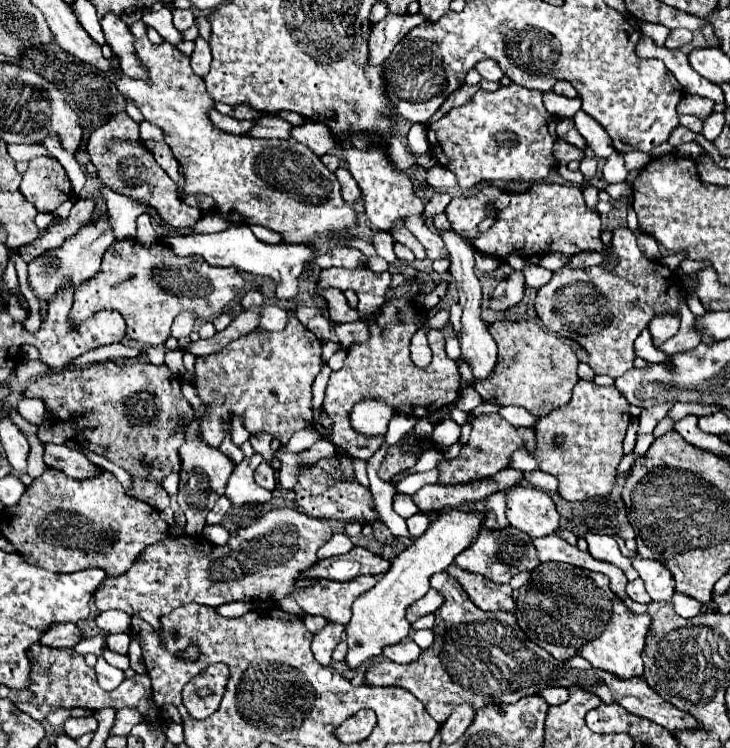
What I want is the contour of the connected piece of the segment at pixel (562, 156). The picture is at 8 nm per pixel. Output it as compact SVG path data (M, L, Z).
M558 140L558 142L556 142L556 148L554 148L554 156L556 156L556 160L558 160L560 164L568 164L568 162L572 162L572 160L582 160L582 158L584 158L584 152L578 150L576 146L566 144L564 140Z

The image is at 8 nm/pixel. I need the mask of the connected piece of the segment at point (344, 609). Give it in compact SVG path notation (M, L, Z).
M356 576L346 582L318 580L316 586L304 588L294 594L298 606L306 614L324 616L328 622L348 624L352 602L376 584L374 576Z

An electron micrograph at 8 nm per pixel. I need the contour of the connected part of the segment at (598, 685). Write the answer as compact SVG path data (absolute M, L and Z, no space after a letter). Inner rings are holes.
M438 572L432 576L432 588L436 588L444 596L444 604L434 612L436 626L434 626L434 644L428 650L422 650L418 660L412 664L396 664L396 662L380 662L368 668L366 684L368 686L400 686L412 692L428 710L428 714L444 724L456 708L456 704L468 702L476 704L476 708L488 704L502 704L502 702L516 702L524 696L538 694L542 688L548 686L580 686L588 692L594 692L602 698L602 702L618 702L628 712L648 718L670 732L678 730L700 730L700 722L672 706L670 702L662 700L644 678L620 680L604 670L596 670L584 658L574 656L564 664L556 662L548 652L540 646L532 644L520 632L514 614L510 612L484 612L474 606L474 602L466 596L462 586L446 572Z

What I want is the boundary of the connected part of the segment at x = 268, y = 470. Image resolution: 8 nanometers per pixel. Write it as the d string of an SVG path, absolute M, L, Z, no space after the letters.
M262 462L262 464L256 468L256 472L254 472L254 480L256 480L258 486L262 486L262 488L266 488L266 490L270 490L270 492L272 492L274 486L276 486L274 470L272 470L272 466L266 464L266 462Z

